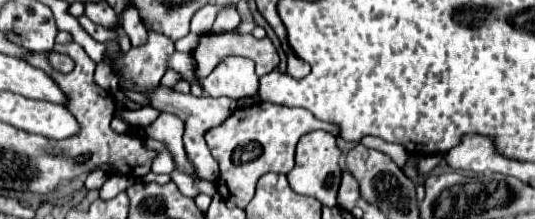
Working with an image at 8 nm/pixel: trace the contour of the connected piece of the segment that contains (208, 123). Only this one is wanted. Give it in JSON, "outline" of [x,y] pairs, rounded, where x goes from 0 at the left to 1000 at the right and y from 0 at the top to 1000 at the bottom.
{"outline":[[[293,393],[293,429],[271,429],[282,466],[286,493],[301,502],[301,511],[320,511],[327,530],[335,530],[342,557],[346,557],[346,612],[342,612],[342,648],[346,648],[346,685],[350,685],[350,712],[357,721],[364,776],[368,776],[368,804],[379,813],[379,822],[391,822],[391,831],[402,831],[406,822],[406,795],[409,795],[409,758],[402,740],[402,721],[391,703],[391,676],[379,639],[379,612],[398,584],[398,575],[409,575],[413,557],[421,557],[436,502],[443,493],[443,457],[436,447],[391,447],[391,438],[376,438],[376,447],[364,447],[361,429],[342,429],[342,420],[331,420],[316,393]]]}

